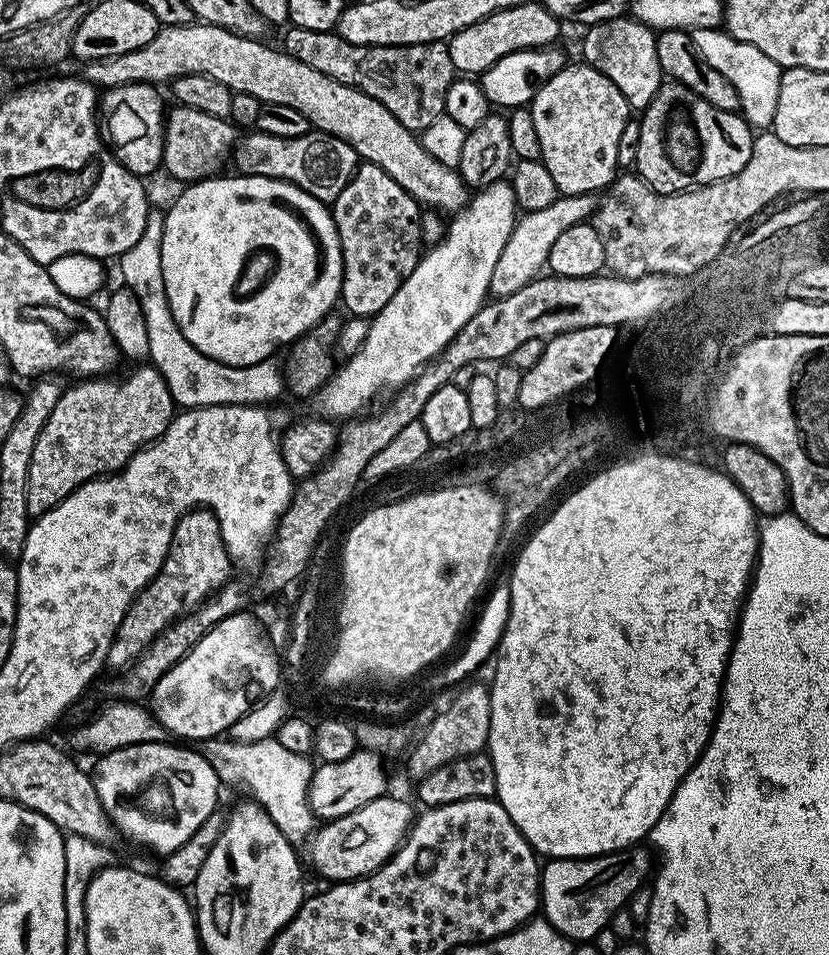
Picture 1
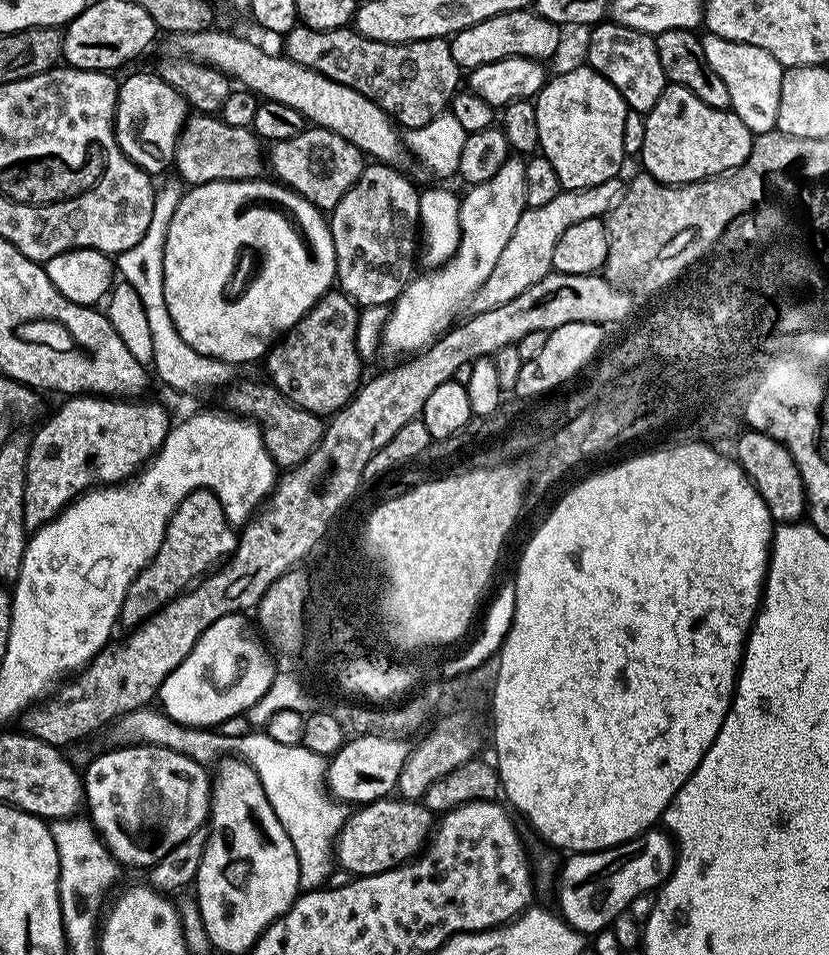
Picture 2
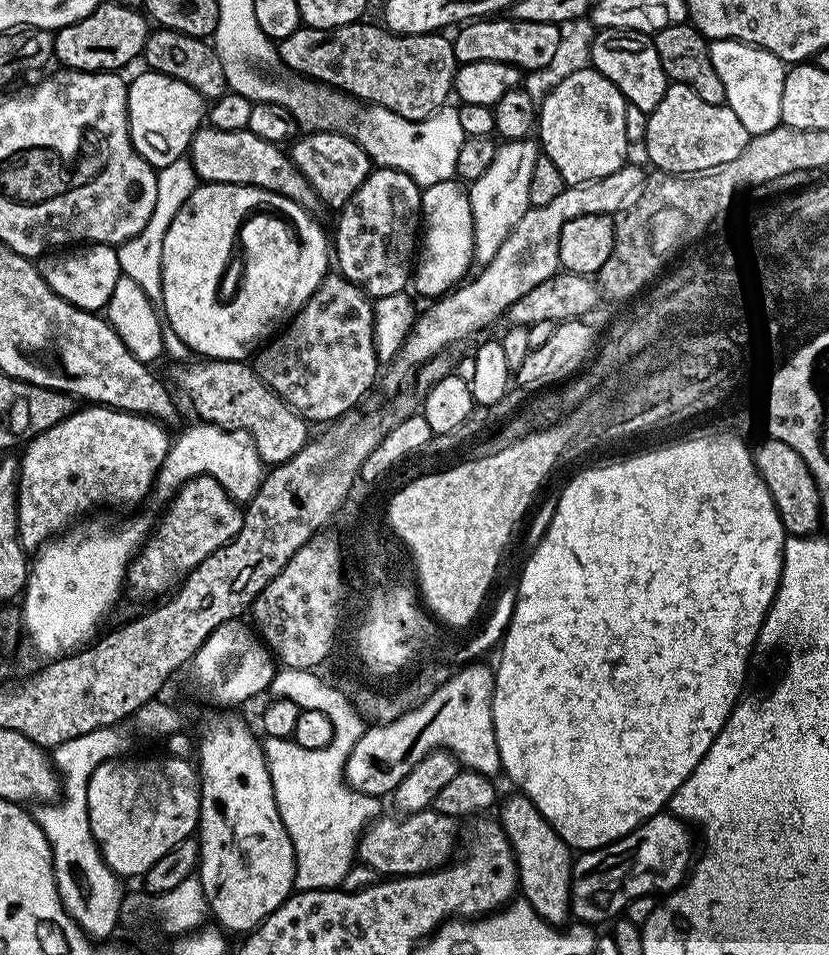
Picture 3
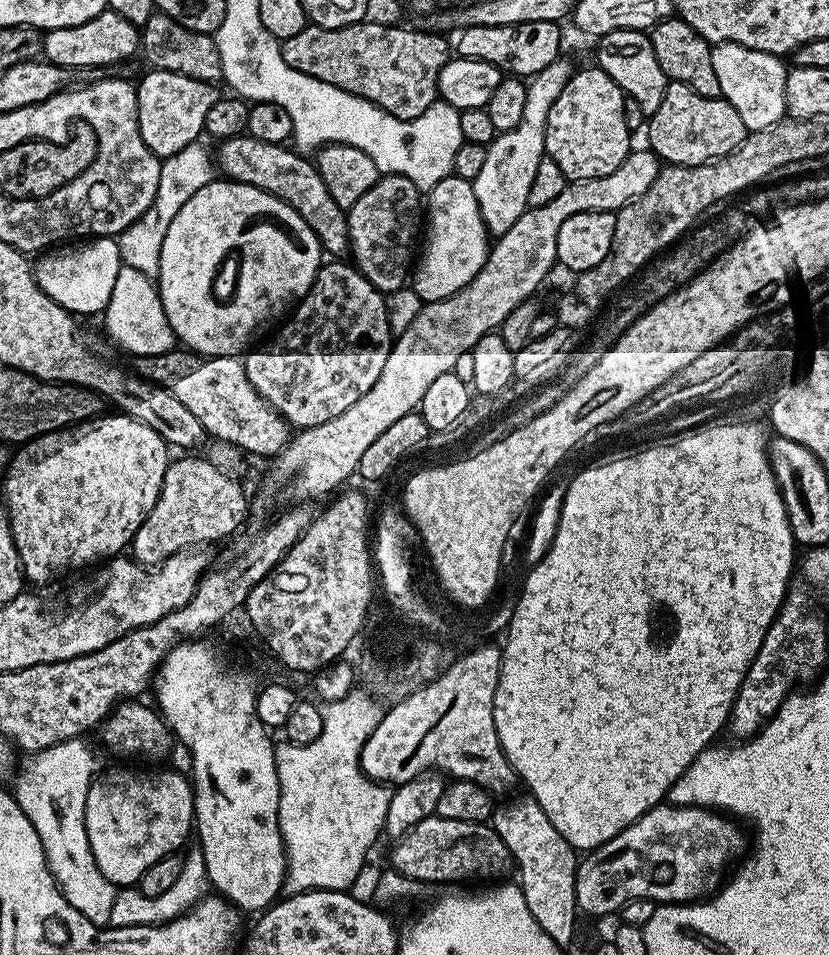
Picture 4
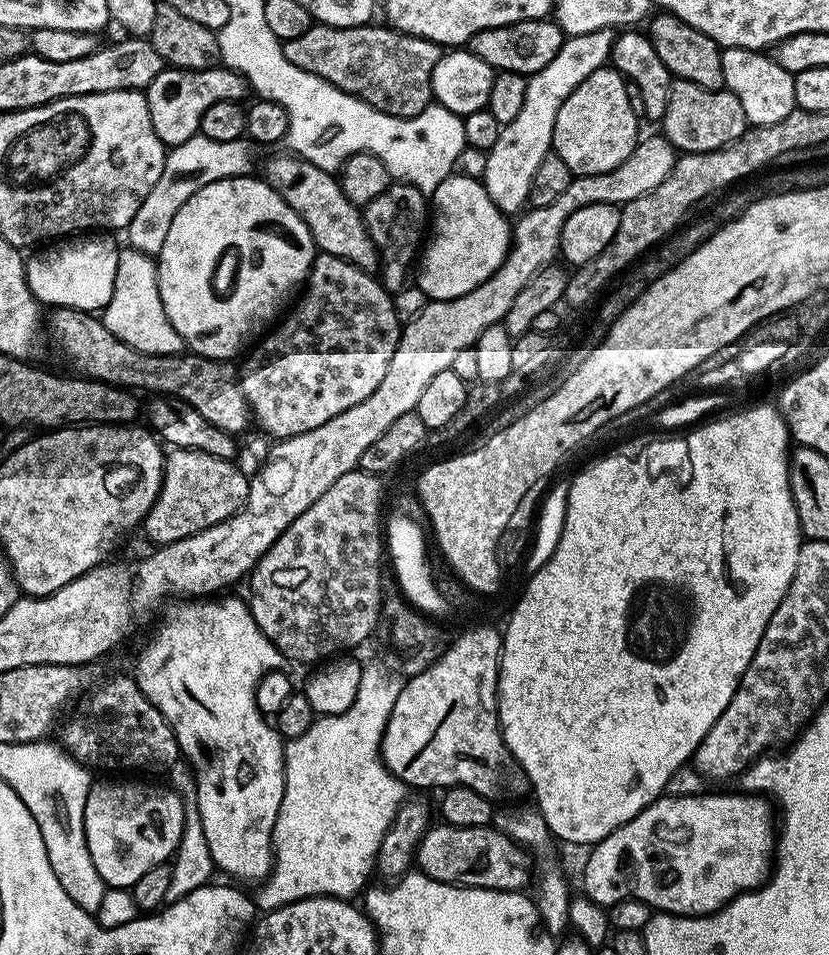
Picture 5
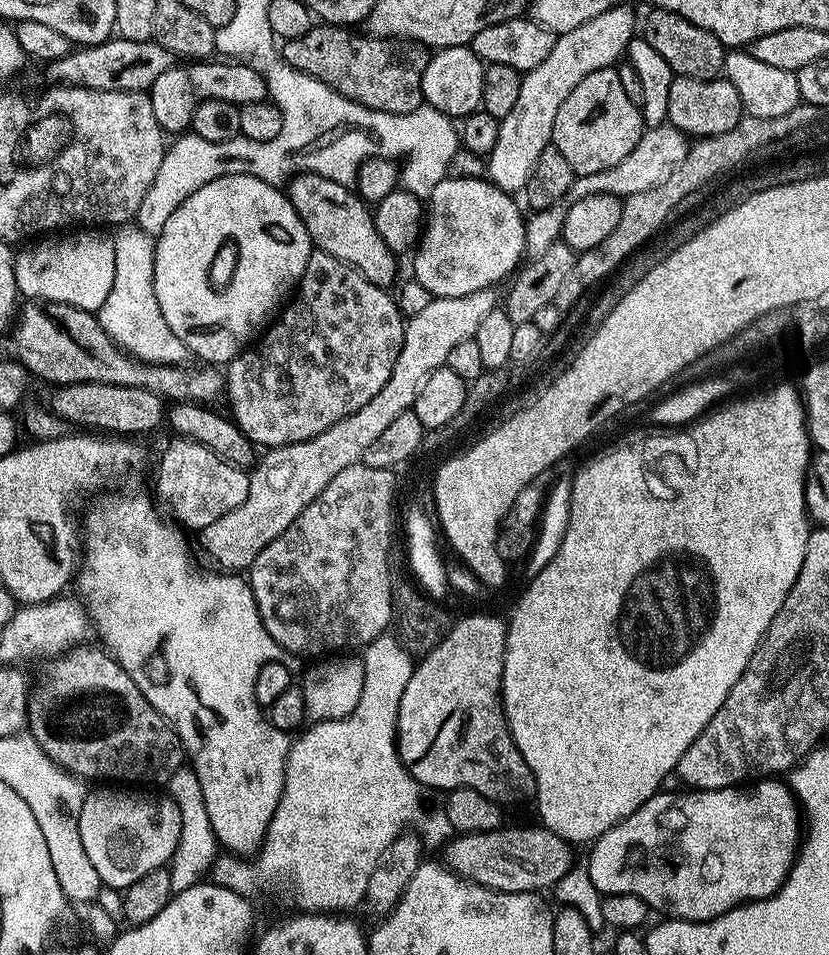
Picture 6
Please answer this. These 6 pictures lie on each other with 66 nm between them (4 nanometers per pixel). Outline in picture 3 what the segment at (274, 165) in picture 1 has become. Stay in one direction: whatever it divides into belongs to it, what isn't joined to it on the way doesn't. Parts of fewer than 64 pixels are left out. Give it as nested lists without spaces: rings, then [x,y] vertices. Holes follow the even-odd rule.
[[[308,132],[302,136],[290,148],[294,166],[298,166],[306,182],[310,182],[325,209],[343,208],[354,190],[358,190],[358,186],[362,186],[362,182],[366,182],[366,178],[371,174],[374,167],[371,158],[355,138],[343,132]]]

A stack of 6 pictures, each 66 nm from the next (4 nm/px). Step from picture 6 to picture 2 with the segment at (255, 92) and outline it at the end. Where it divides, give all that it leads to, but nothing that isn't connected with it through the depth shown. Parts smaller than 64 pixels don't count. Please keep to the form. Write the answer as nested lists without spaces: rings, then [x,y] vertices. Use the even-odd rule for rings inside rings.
[[[155,71],[136,72],[119,81],[116,89],[116,141],[130,158],[149,174],[164,172],[173,167],[176,143],[185,120],[190,115],[187,102]]]

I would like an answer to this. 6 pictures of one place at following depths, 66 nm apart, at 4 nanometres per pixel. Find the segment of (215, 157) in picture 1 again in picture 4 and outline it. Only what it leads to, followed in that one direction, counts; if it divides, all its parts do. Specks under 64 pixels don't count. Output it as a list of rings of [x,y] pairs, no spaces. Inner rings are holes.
[[[247,134],[219,141],[218,148],[220,148],[220,156],[218,152],[218,168],[219,171],[220,168],[224,171],[221,173],[227,179],[235,180],[237,184],[249,184],[266,194],[277,196],[282,202],[286,202],[286,206],[293,208],[298,214],[298,218],[302,218],[302,222],[306,222],[306,226],[310,226],[310,230],[314,230],[321,249],[325,253],[347,253],[349,251],[348,217],[345,209],[340,208],[338,202],[334,202],[334,198],[330,195],[330,190],[326,190],[326,182],[322,182],[320,172],[317,170],[315,163],[307,155],[301,154],[299,151],[283,144],[258,142],[258,138]]]

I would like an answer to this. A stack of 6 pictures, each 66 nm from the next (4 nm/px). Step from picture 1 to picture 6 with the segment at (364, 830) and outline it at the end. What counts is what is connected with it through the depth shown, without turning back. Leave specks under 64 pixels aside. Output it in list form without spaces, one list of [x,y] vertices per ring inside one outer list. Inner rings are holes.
[[[501,826],[489,832],[456,834],[443,845],[443,867],[462,879],[495,892],[534,892],[552,890],[574,865],[573,845],[557,832],[537,828]]]

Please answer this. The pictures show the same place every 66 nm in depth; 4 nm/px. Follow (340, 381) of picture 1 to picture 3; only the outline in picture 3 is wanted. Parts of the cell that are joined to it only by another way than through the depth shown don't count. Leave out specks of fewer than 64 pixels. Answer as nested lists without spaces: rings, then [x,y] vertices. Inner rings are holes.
[[[535,139],[510,140],[501,143],[494,154],[494,162],[490,162],[490,170],[482,174],[482,178],[471,181],[467,189],[470,210],[473,218],[473,248],[472,255],[477,265],[483,266],[498,254],[498,246],[506,242],[506,238],[512,232],[514,226],[526,214],[530,207],[530,174],[534,174],[534,162],[538,155],[538,144]]]

